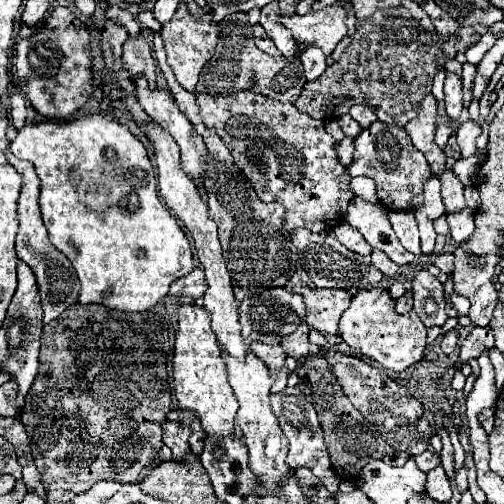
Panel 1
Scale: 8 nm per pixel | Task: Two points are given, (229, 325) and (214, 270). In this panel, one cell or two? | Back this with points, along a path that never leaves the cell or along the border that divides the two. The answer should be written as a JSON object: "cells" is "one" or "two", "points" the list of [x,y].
{"cells":"one","points":[[228,298]]}

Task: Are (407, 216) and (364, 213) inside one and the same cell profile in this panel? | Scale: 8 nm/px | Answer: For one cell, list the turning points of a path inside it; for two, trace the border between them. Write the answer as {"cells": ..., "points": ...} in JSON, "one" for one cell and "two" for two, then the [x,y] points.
{"cells":"two","points":[[387,212],[389,222],[401,244],[411,254],[420,259]]}

